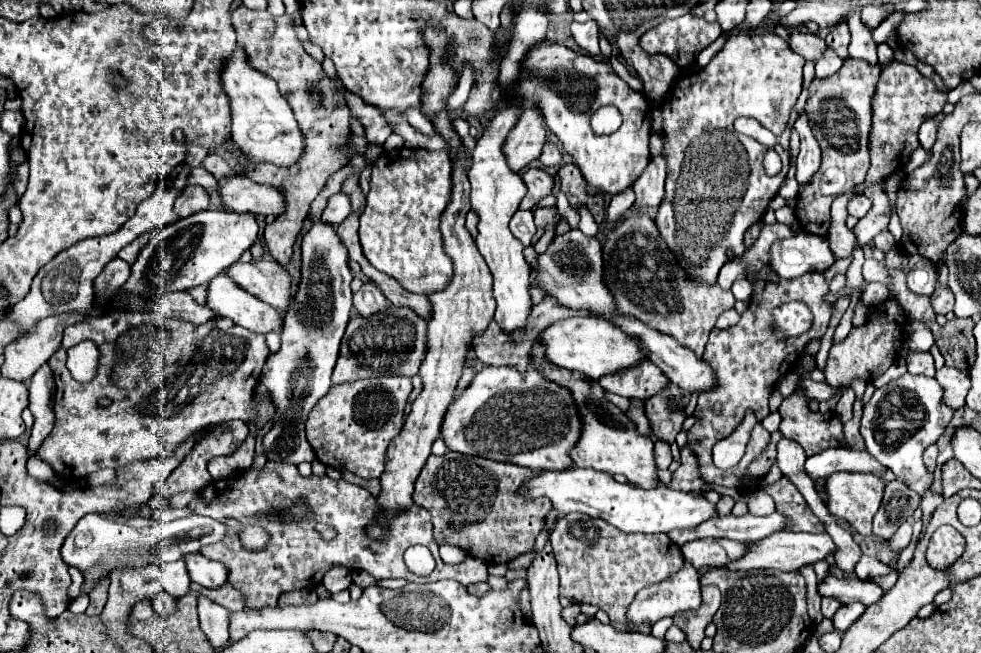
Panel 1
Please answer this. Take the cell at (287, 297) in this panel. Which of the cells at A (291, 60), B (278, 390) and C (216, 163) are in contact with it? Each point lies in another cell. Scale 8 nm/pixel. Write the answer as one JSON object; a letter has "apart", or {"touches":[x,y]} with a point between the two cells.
{"A":{"touches":[277,261]},"B":{"touches":[291,304]},"C":"apart"}

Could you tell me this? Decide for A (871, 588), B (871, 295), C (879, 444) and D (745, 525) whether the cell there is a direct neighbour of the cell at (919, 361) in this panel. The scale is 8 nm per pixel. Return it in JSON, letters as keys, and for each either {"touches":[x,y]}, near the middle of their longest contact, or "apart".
{"A":"apart","B":"apart","C":{"touches":[920,374]},"D":"apart"}

